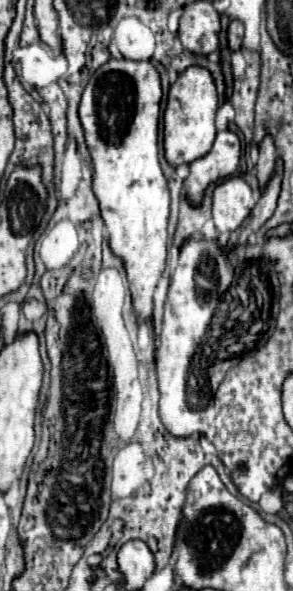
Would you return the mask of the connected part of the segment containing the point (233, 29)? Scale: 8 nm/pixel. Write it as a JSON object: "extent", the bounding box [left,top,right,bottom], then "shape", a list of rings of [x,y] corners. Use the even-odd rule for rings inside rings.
{"extent":[228,20,244,50],"shape":[[[232,20],[230,22],[230,28],[228,28],[228,44],[230,44],[230,50],[240,50],[242,36],[244,36],[244,24],[240,20]]]}

